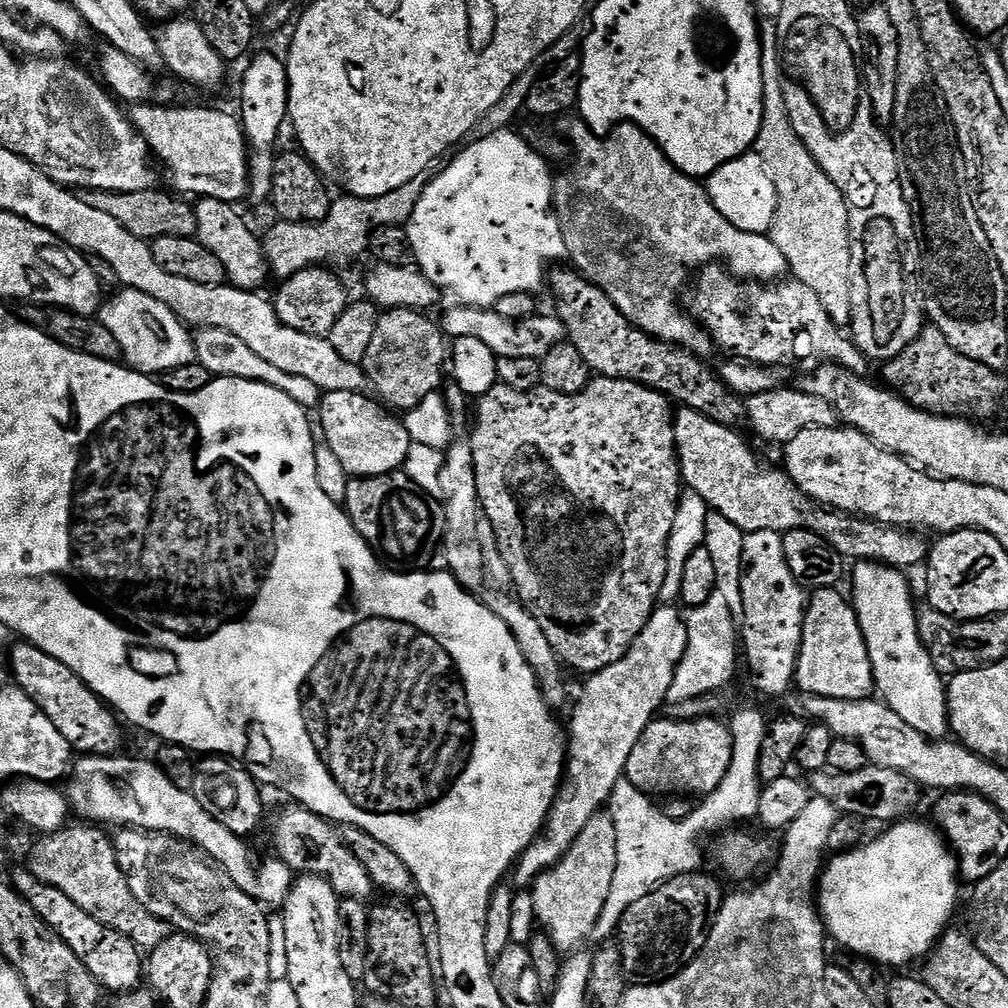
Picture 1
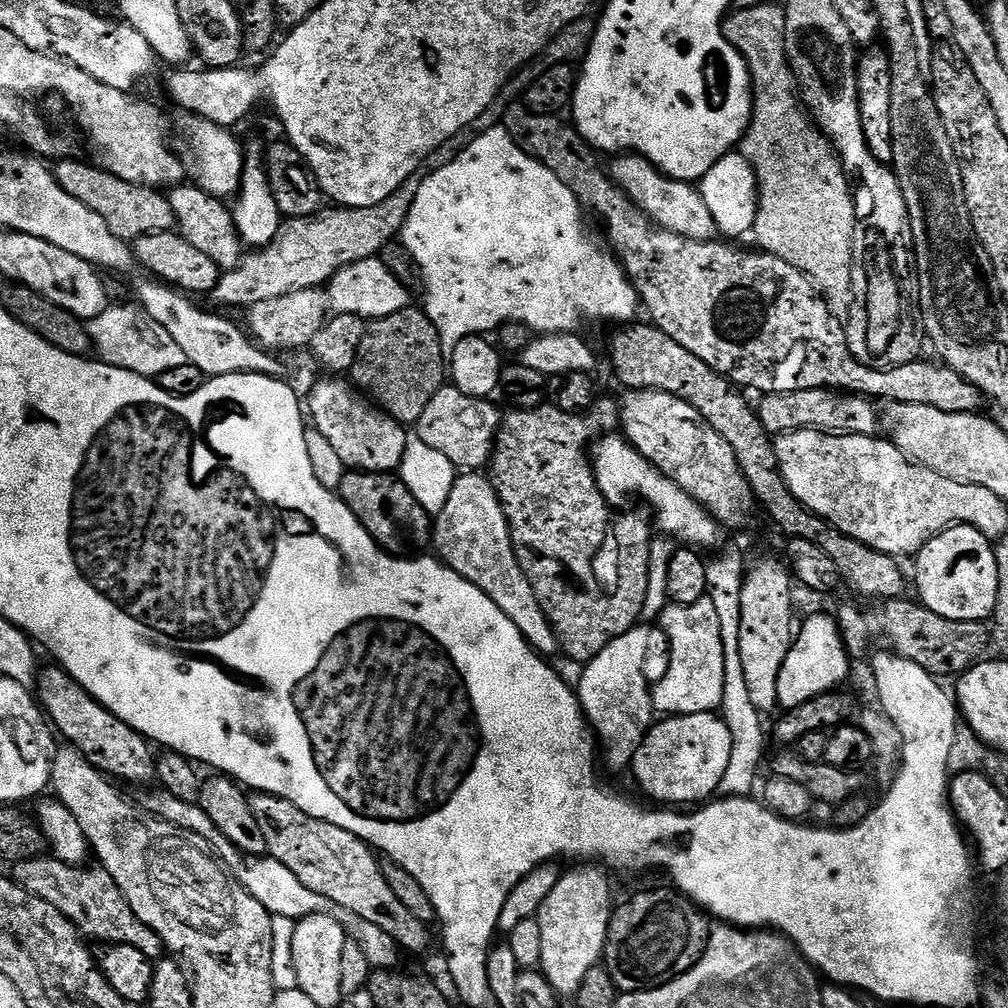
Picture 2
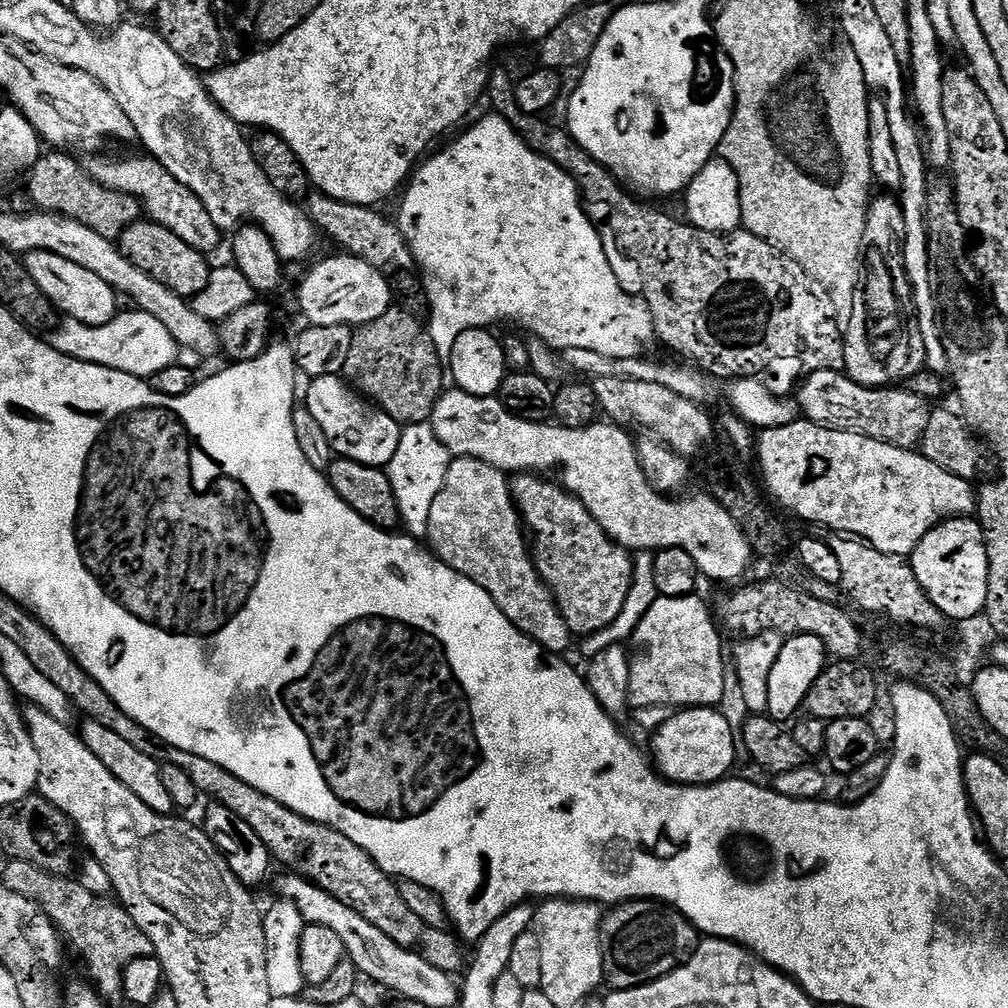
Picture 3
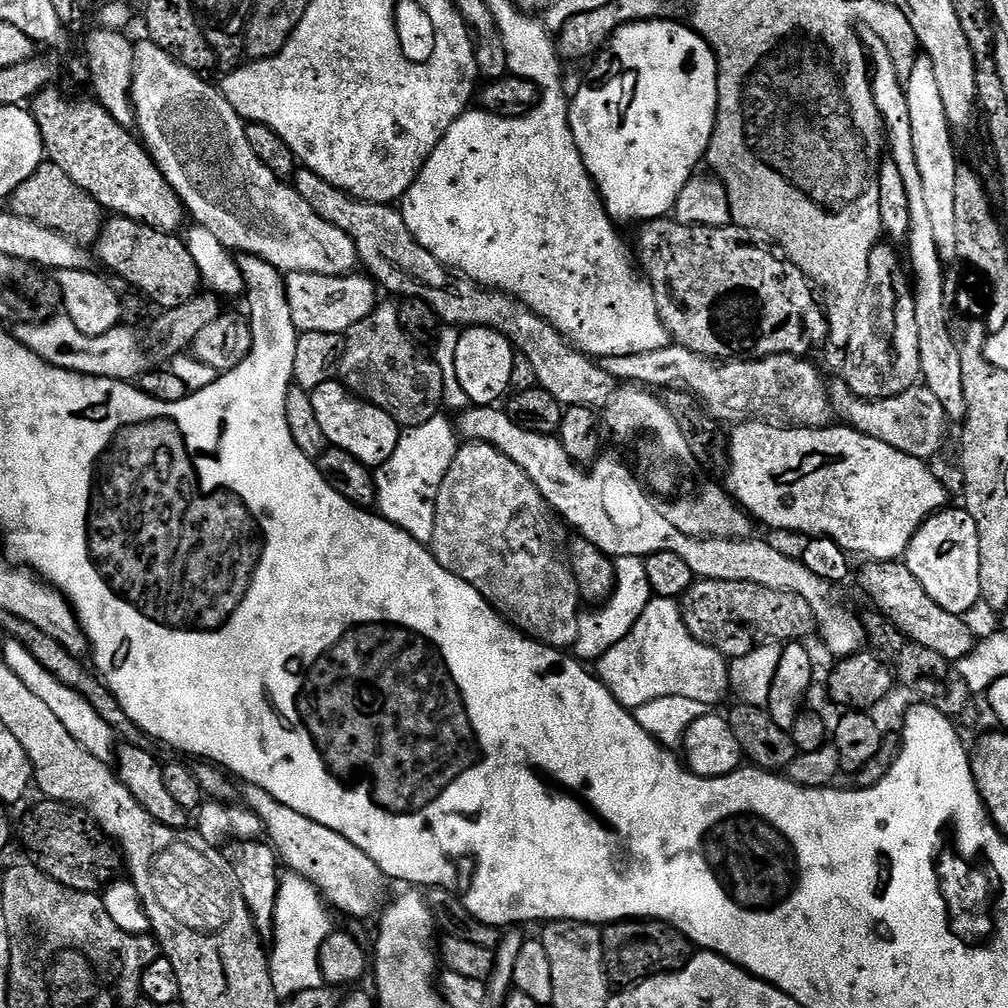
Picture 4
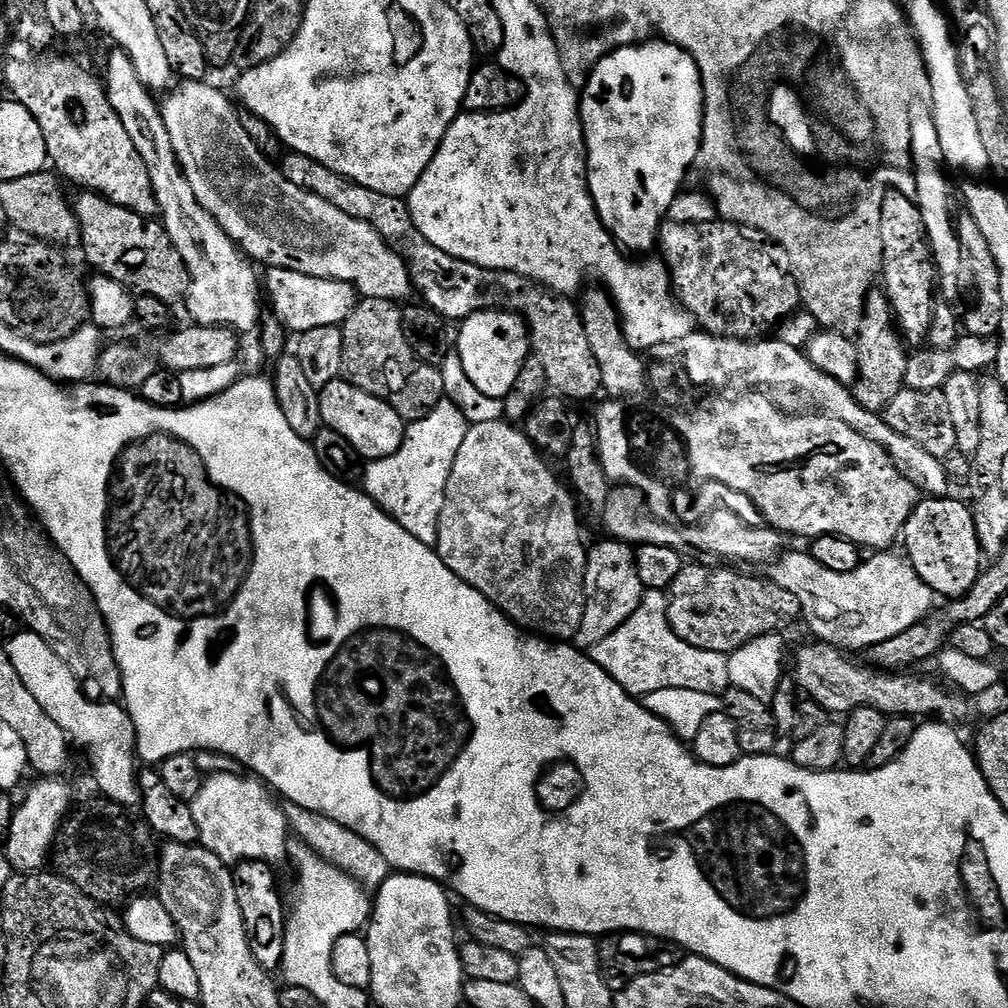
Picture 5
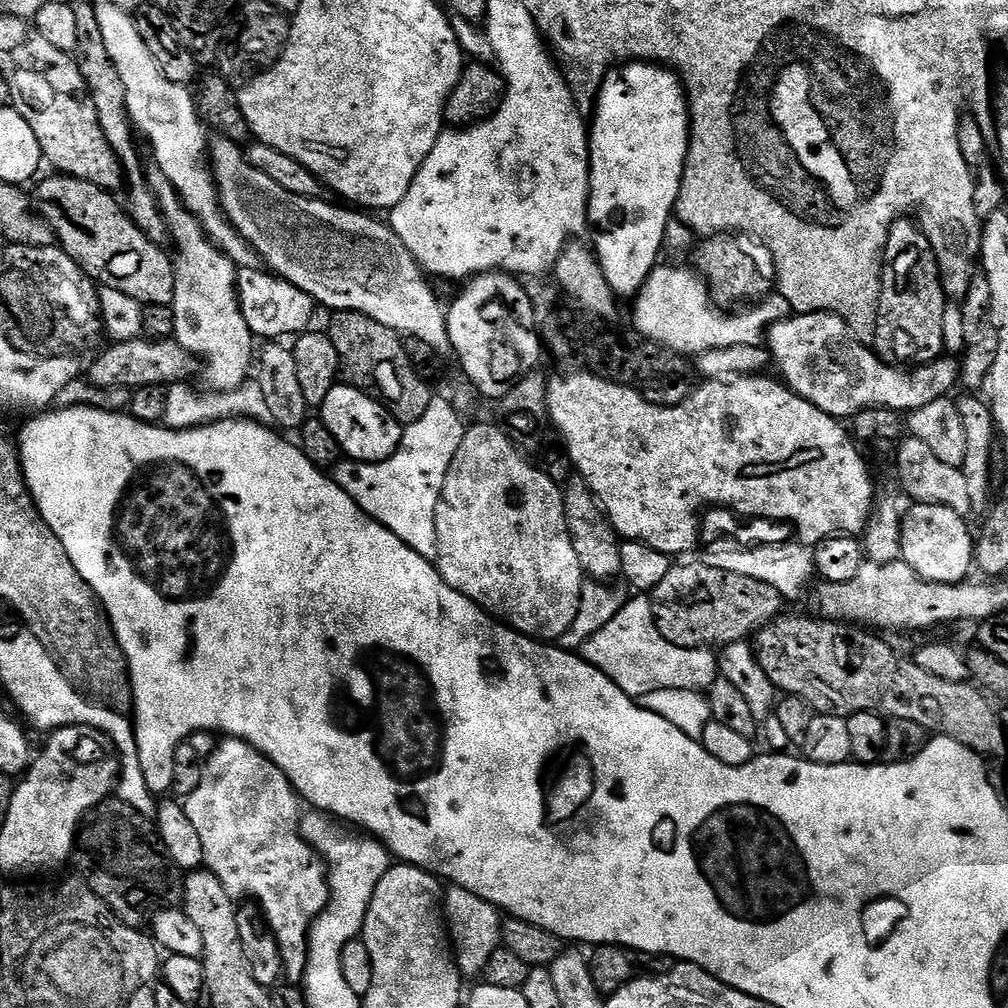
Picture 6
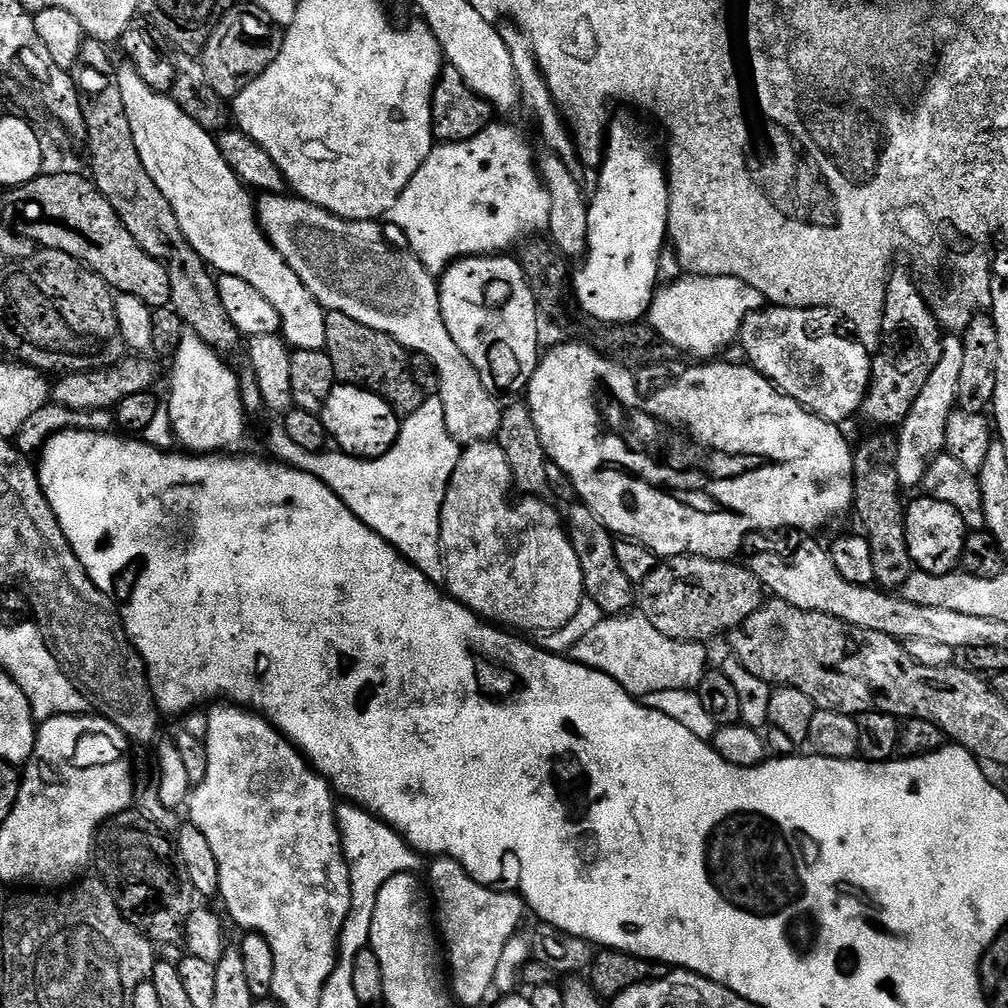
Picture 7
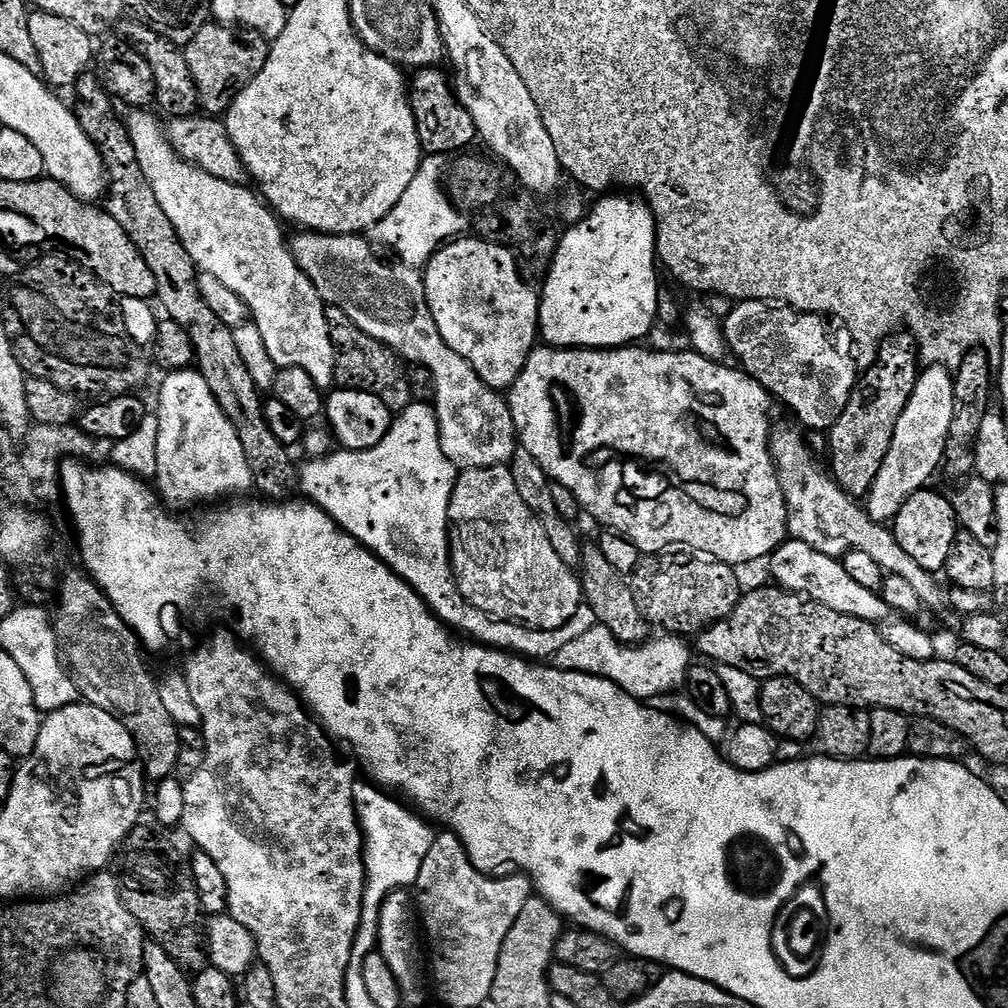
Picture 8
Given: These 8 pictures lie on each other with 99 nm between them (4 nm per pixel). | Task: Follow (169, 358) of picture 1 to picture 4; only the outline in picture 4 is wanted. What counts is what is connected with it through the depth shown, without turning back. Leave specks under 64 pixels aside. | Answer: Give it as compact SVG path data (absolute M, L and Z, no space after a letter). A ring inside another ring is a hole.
M57 314L50 320L43 320L41 324L27 325L26 343L30 350L34 350L34 354L38 354L55 368L65 368L87 376L105 376L132 382L143 376L149 367L149 357L146 355L142 336L140 338L135 331L137 329L132 326L118 326L106 334L91 336L82 334L82 330L74 326L74 322L67 314Z

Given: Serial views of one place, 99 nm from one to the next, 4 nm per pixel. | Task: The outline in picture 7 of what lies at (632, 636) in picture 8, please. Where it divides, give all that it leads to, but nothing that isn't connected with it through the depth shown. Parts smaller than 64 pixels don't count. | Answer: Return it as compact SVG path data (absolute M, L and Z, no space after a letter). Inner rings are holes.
M576 502L567 510L566 531L574 554L578 554L578 566L582 566L584 594L587 599L598 602L605 617L627 613L634 604L634 584L618 566L613 533L582 502Z

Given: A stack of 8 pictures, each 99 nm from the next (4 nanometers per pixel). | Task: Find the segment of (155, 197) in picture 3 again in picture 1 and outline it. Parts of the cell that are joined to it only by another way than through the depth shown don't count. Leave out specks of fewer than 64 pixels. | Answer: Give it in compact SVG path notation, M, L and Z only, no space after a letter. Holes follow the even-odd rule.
M209 196L197 199L194 204L196 210L196 235L195 239L202 242L202 246L206 246L206 250L210 250L210 254L214 254L214 258L218 258L218 262L222 262L222 270L226 270L228 275L227 283L234 288L240 288L243 292L255 292L263 289L263 284L270 280L270 271L267 264L267 258L264 257L261 237L255 236L248 229L246 221L240 217L239 207L236 204L227 204L218 198L210 198Z

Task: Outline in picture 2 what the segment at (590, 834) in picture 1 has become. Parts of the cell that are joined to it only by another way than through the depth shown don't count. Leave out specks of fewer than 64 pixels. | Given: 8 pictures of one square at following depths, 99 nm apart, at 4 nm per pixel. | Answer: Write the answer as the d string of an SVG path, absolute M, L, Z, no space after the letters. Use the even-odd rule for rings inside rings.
M572 866L550 890L535 920L542 930L542 956L539 971L561 997L575 997L582 978L601 963L606 946L608 923L614 911L609 873L600 866Z

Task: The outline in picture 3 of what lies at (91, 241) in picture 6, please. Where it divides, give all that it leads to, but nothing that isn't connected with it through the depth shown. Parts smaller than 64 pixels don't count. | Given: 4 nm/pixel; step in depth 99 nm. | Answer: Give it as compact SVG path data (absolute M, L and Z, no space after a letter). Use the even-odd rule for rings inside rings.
M141 218L128 227L120 236L118 247L126 259L138 266L138 270L150 274L150 278L185 298L202 293L214 269L212 264L208 265L209 257L205 253L194 250L194 246L186 246L178 234L170 234L166 226L153 224L147 218Z

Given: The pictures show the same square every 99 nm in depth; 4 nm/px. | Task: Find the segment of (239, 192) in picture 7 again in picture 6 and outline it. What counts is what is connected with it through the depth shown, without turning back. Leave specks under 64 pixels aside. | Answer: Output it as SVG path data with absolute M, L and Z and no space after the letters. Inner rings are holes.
M100 2L96 4L96 17L102 30L102 39L106 41L106 51L118 70L118 78L122 78L128 119L132 121L133 129L148 139L156 158L155 167L166 174L181 202L196 216L217 248L240 268L257 267L256 251L236 233L236 227L229 224L224 215L220 194L216 191L216 181L212 178L212 169L206 159L206 128L194 96L188 93L189 89L185 85L175 84L166 78L154 54L150 54L146 42L142 42L142 34L135 19L125 9L110 2Z

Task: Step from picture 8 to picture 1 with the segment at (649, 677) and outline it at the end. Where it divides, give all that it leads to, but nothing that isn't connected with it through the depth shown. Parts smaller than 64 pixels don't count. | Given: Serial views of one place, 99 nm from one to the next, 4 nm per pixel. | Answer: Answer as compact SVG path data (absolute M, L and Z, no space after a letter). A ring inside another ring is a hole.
M718 591L703 604L687 609L686 630L686 654L682 654L674 682L670 682L668 700L674 704L719 693L719 688L724 688L731 682L732 675L736 672L736 656L738 660L738 622L731 616L730 607Z

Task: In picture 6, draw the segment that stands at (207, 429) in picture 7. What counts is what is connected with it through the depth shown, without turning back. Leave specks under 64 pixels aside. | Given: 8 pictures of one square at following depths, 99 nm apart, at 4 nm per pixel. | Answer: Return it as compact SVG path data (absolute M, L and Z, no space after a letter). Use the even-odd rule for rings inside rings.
M149 167L145 180L159 202L171 241L175 242L179 252L174 258L174 298L170 305L173 310L174 339L187 352L208 363L210 387L217 388L215 391L220 394L235 392L237 388L244 387L249 379L248 367L254 364L254 337L238 300L238 266L212 243L160 168Z

